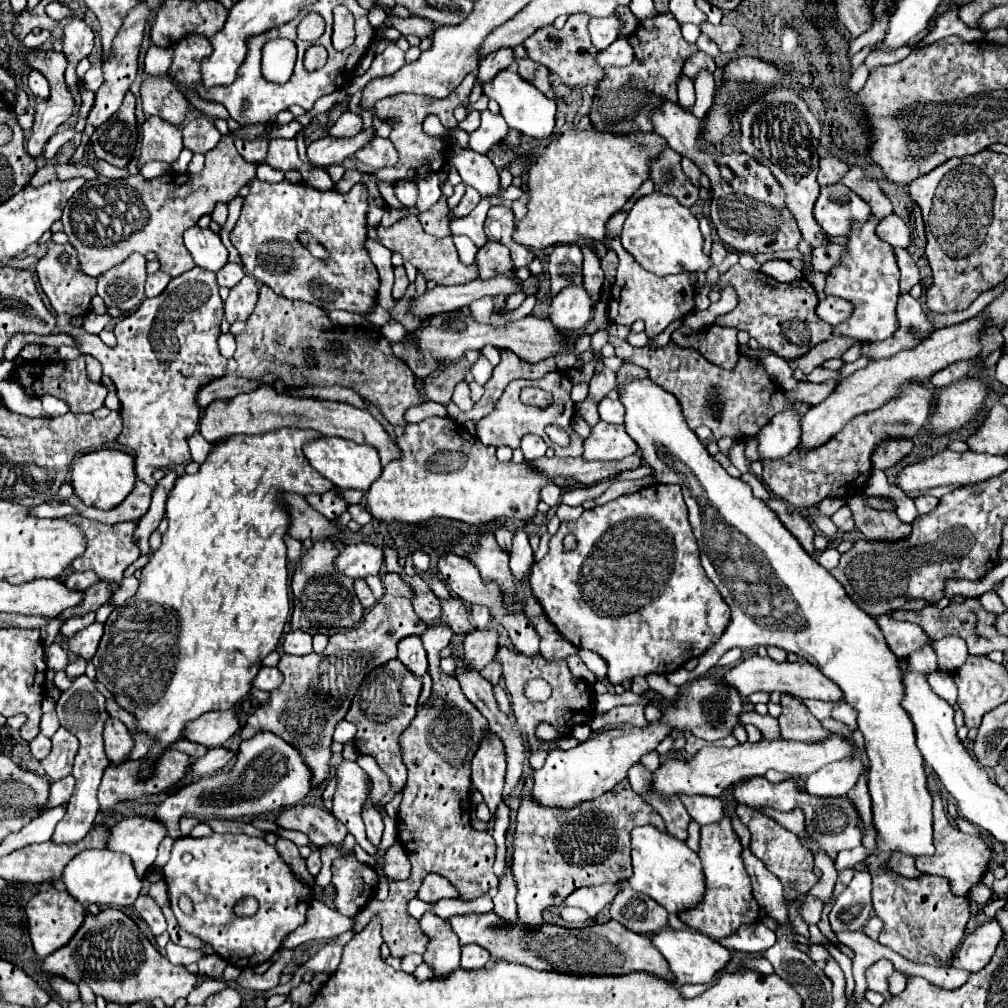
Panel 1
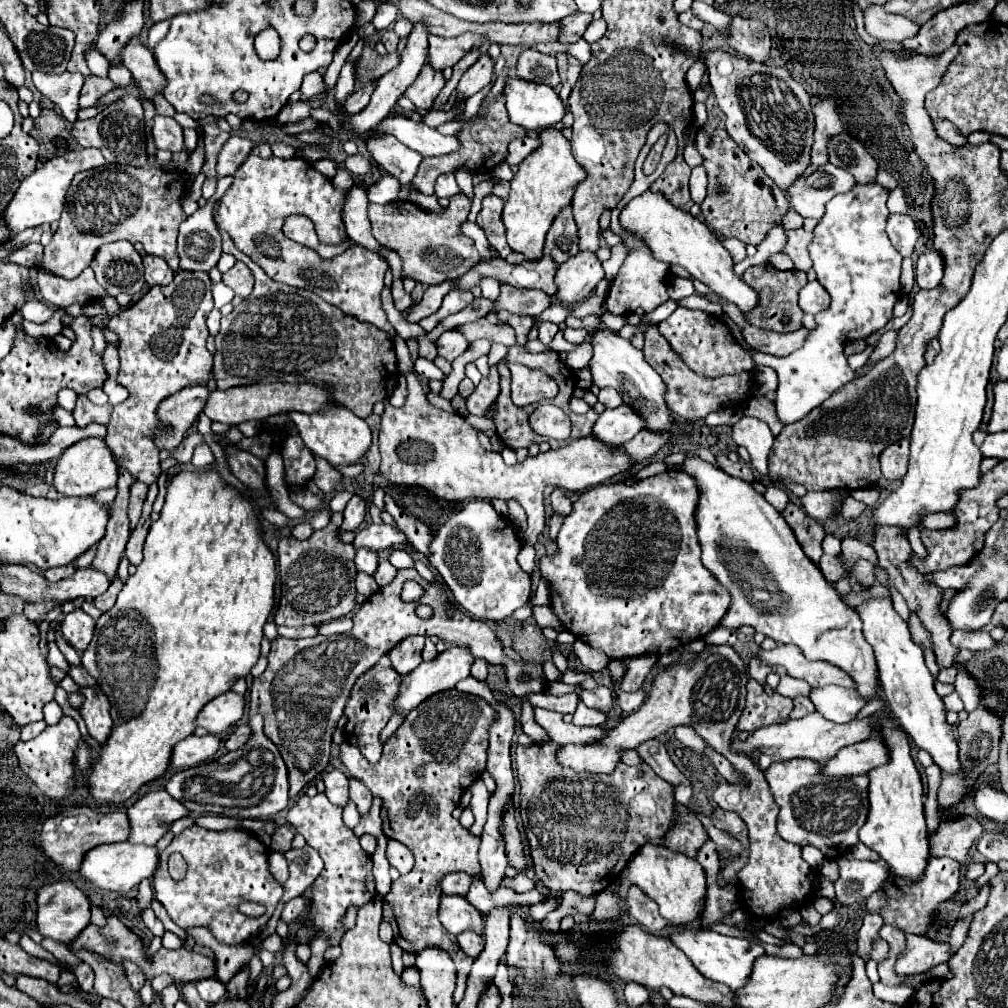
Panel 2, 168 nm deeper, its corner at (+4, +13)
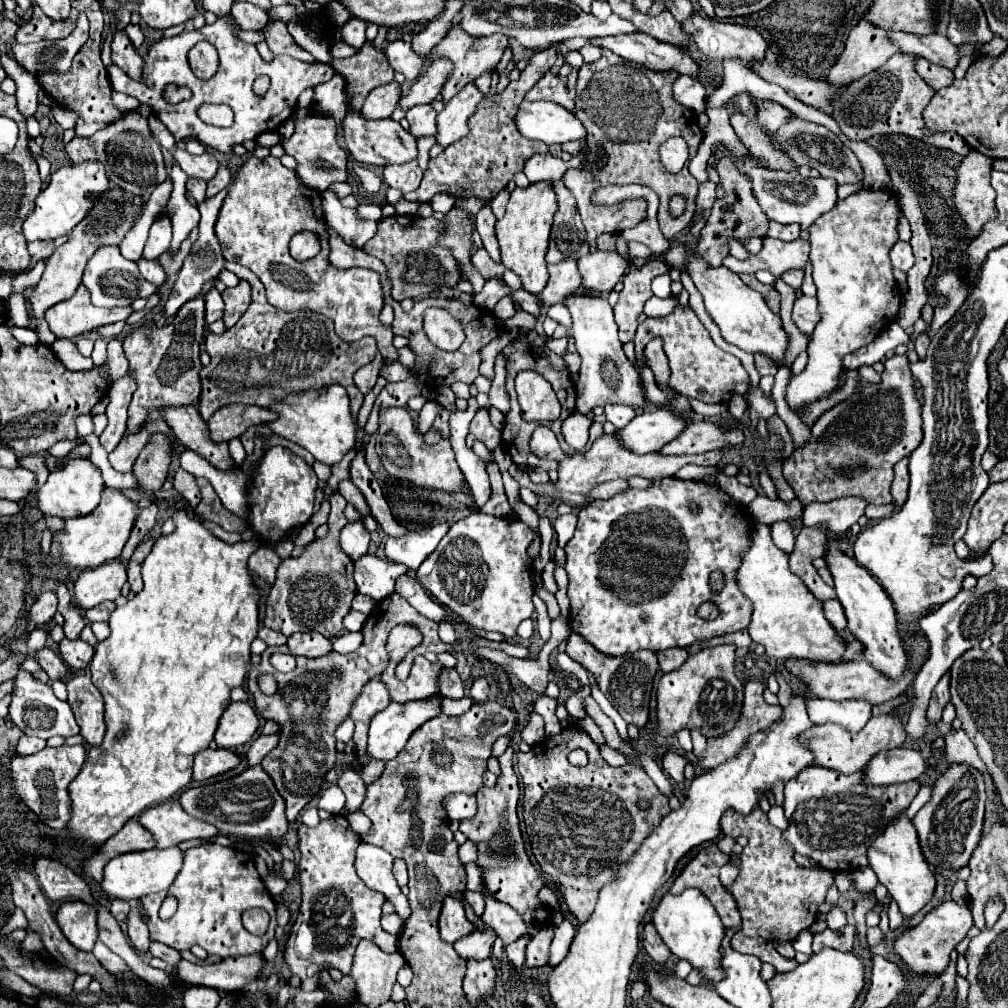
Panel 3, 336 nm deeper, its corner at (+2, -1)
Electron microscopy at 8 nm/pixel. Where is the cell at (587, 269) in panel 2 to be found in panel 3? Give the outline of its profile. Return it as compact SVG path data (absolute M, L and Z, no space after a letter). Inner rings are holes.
M596 250L578 260L580 274L584 278L584 288L590 294L606 294L610 292L618 280L628 272L630 256L622 256L618 252Z

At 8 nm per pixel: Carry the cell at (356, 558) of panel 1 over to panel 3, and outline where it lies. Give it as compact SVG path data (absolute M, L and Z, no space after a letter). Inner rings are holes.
M448 522L420 526L416 530L406 532L400 538L388 538L384 546L384 554L392 562L400 562L412 570L416 570L438 546L444 534L450 530Z

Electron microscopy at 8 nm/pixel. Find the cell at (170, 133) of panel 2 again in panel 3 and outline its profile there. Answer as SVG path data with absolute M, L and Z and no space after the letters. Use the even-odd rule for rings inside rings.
M178 148L178 150L174 150L174 158L180 164L180 168L188 176L194 176L194 178L210 180L218 170L218 160L210 152L204 152L202 156L192 156L186 150Z

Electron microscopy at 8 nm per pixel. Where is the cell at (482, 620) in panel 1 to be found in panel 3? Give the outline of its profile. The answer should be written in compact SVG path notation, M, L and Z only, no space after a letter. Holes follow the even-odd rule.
M484 512L468 514L466 518L452 524L450 532L440 540L438 548L416 570L416 578L442 606L460 616L464 624L470 624L470 628L482 632L500 632L506 638L512 638L516 636L518 624L534 614L532 558L528 556L528 546L534 542L534 532L536 530L532 530L522 520L496 518Z

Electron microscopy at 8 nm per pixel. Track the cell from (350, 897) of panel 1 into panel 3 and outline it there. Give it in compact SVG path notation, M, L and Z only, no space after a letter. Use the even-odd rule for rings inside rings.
M344 816L322 820L316 828L302 826L298 830L300 836L300 862L298 862L298 878L302 886L302 904L296 924L306 922L316 934L316 946L310 958L298 958L292 940L288 942L284 954L290 964L292 974L300 976L302 986L308 990L316 990L320 986L320 972L328 968L338 968L342 974L350 974L354 962L354 950L360 940L372 938L372 942L392 954L398 950L398 936L392 936L380 928L380 908L384 904L384 896L380 892L370 890L360 882L354 856L360 844L360 836L350 828Z

